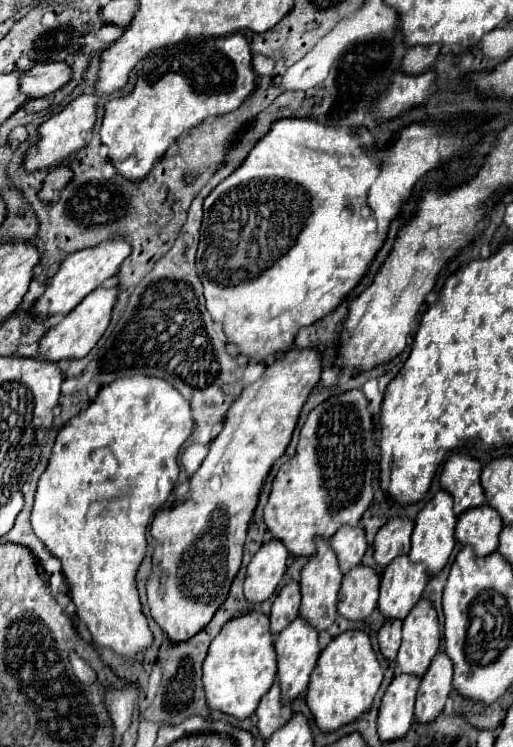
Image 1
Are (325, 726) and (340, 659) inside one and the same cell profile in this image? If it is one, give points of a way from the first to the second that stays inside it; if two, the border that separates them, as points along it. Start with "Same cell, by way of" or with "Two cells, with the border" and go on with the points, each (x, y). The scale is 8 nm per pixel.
Same cell, by way of (329, 700), (339, 695), (345, 662)

